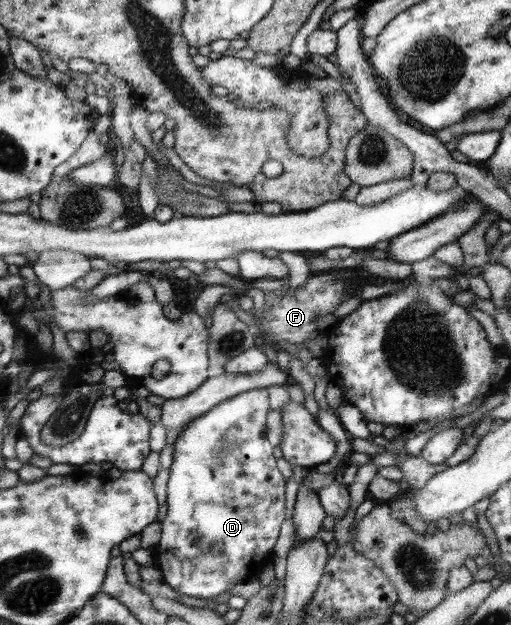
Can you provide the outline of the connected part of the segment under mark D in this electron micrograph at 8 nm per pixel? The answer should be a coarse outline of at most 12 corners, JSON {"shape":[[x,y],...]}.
{"shape":[[267,387],[174,441],[153,549],[213,599],[267,567],[285,477]]}

